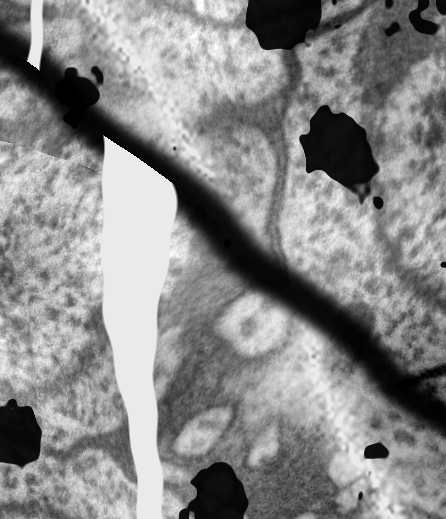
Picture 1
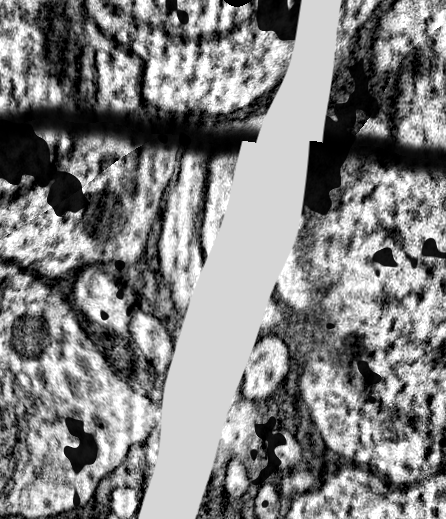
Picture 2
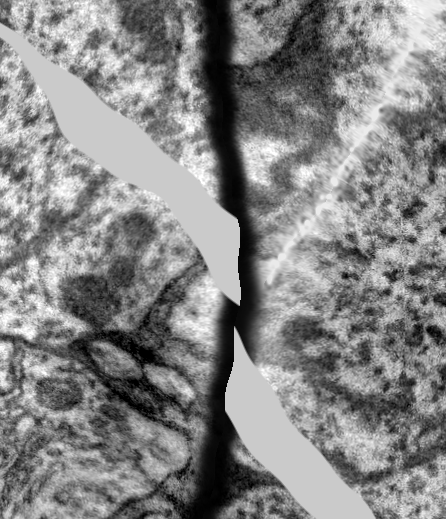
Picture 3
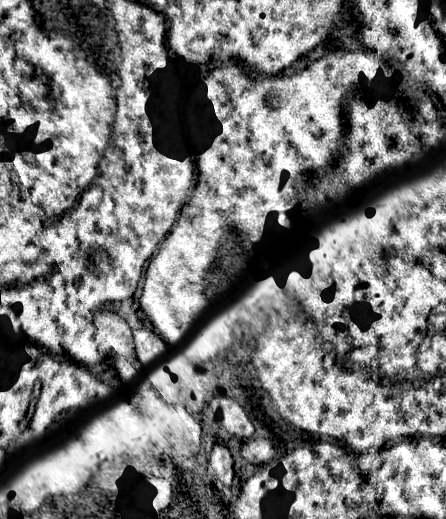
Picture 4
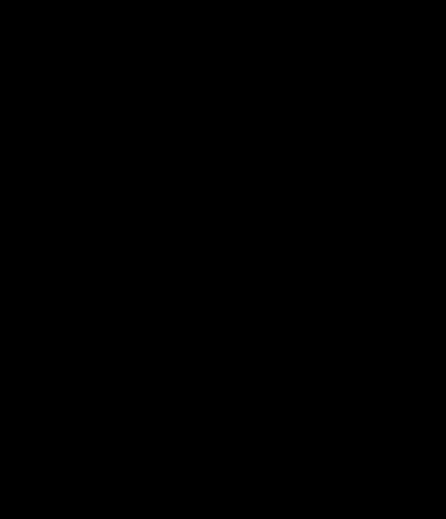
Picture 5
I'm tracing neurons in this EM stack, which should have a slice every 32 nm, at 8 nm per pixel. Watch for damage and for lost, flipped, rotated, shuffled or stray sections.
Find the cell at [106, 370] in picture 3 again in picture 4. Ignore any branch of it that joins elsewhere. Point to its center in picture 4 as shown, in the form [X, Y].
[110, 330]

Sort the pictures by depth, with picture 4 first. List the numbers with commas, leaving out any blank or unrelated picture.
4, 1, 2, 3

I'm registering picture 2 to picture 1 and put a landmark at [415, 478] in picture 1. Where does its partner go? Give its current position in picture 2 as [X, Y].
[71, 479]

